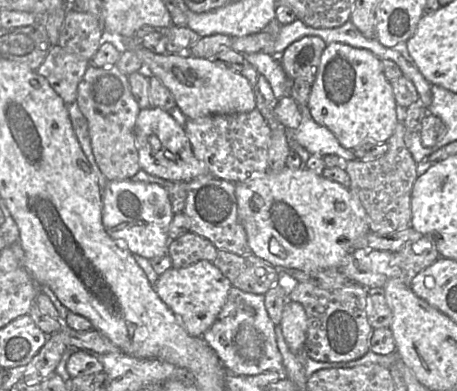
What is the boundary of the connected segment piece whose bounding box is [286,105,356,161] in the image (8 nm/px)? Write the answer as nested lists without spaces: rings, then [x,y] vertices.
[[[300,105],[299,108],[301,124],[294,131],[286,129],[288,137],[294,138],[312,156],[337,155],[346,161],[356,159],[353,151],[342,147],[329,129],[314,121],[308,105]]]

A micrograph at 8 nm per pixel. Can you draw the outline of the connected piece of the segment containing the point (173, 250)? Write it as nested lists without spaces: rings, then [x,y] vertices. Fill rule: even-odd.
[[[193,232],[170,240],[167,248],[172,268],[184,268],[200,260],[213,262],[217,252],[212,242]]]

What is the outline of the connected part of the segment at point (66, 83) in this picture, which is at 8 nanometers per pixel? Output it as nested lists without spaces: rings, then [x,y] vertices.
[[[53,45],[37,73],[43,76],[66,105],[76,102],[78,86],[91,61]]]

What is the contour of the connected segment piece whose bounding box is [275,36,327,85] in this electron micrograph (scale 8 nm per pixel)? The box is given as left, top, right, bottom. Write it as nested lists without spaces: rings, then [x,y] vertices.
[[[318,36],[303,37],[290,44],[280,56],[275,56],[290,79],[303,78],[312,83],[327,44]]]

